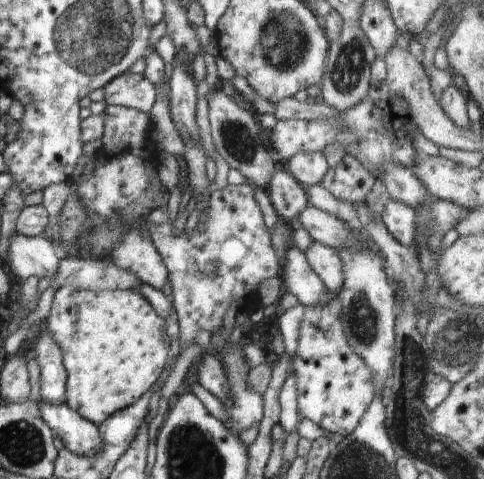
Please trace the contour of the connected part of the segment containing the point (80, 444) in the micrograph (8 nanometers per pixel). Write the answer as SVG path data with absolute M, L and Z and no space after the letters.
M38 401L38 410L40 416L47 426L52 430L55 437L62 440L62 444L70 452L78 454L78 456L96 456L102 448L102 438L96 425L82 418L76 410L72 410L68 404L46 404L46 402Z

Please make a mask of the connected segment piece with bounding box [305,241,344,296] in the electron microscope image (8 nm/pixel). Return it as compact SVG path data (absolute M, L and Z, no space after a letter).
M313 241L310 248L306 250L306 260L310 262L310 268L320 276L320 280L326 284L329 292L340 294L342 280L344 280L344 264L338 256L338 252L324 244Z

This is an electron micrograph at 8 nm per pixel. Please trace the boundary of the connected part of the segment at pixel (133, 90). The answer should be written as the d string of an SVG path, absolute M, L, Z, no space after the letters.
M124 72L104 86L107 105L131 107L150 114L158 96L157 88L143 74Z

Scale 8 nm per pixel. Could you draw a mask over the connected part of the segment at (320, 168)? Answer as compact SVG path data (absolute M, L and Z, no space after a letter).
M298 152L284 165L294 179L306 189L316 184L321 186L330 168L323 152Z

